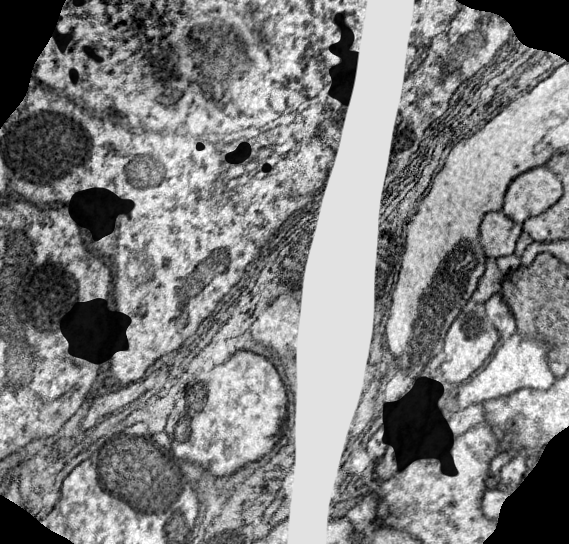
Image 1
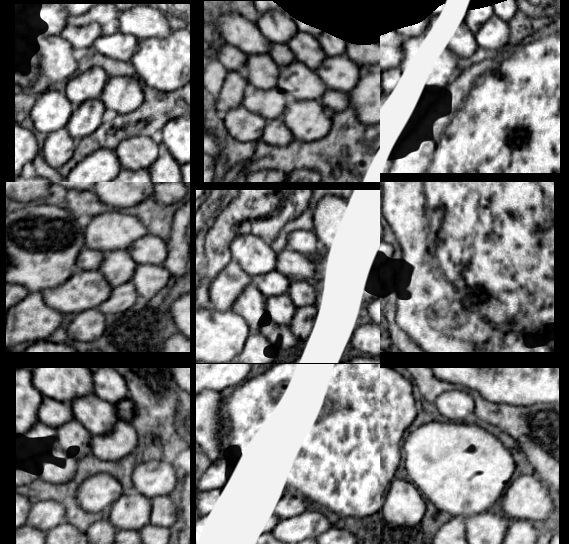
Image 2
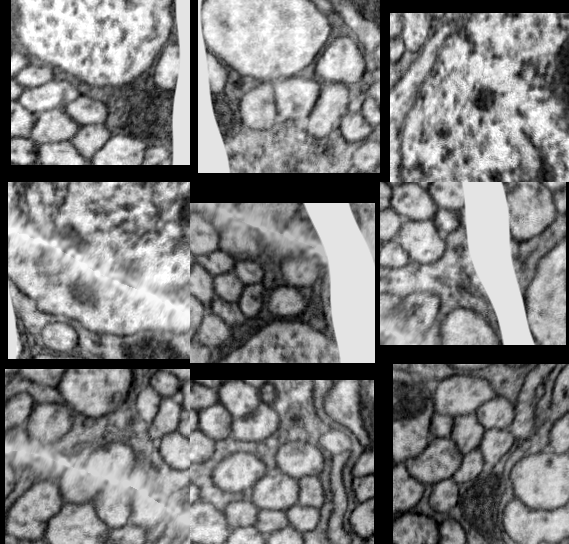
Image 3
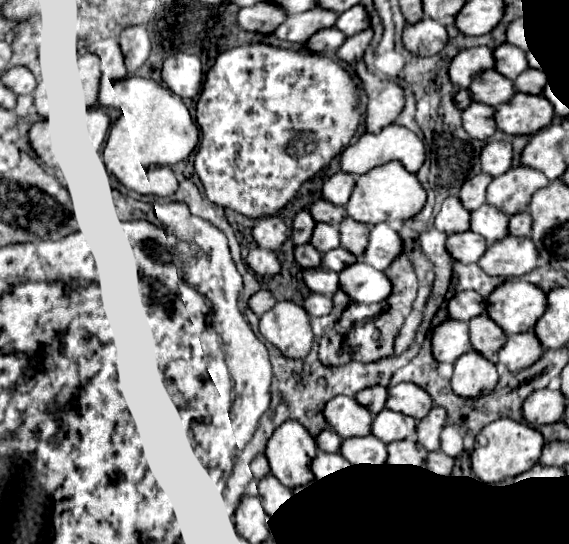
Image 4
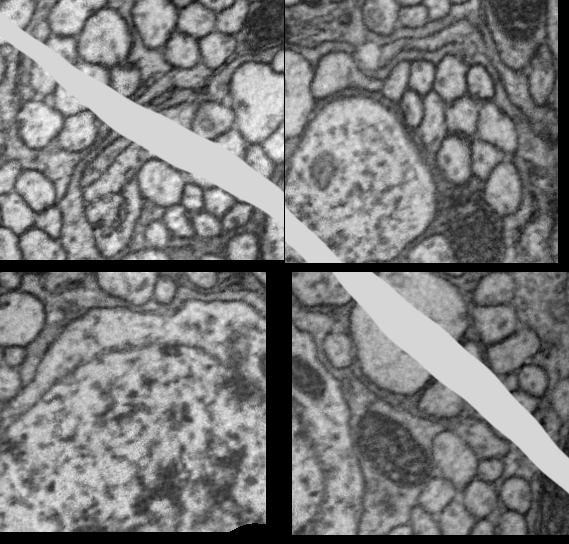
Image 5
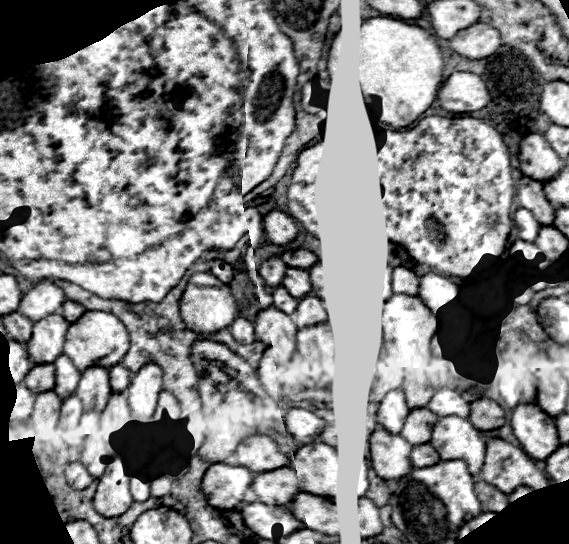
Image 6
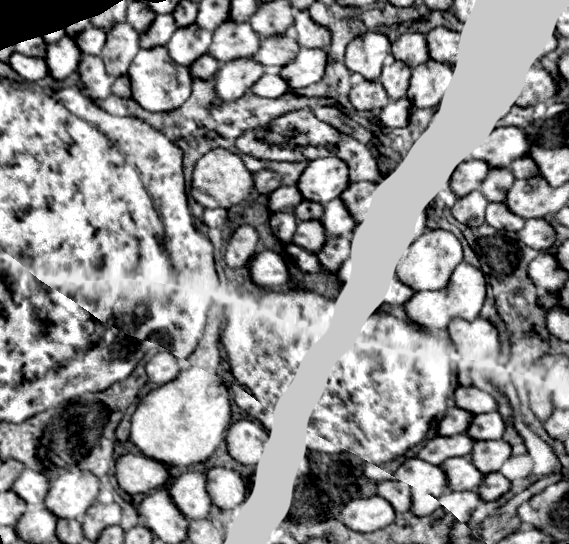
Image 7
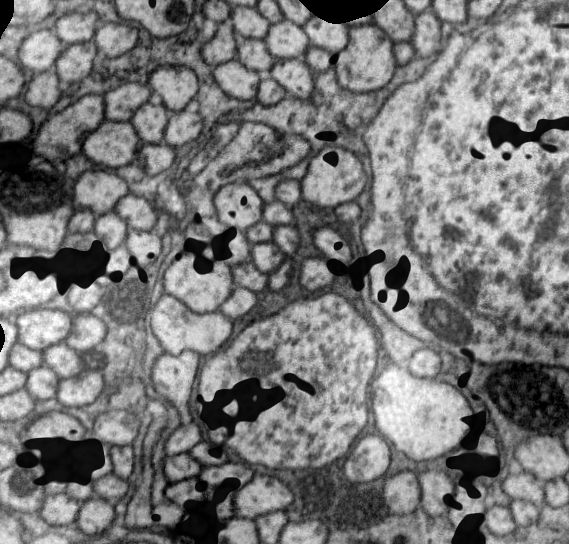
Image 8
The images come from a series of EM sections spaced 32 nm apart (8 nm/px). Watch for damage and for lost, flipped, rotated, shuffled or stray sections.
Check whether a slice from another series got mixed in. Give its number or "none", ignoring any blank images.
1

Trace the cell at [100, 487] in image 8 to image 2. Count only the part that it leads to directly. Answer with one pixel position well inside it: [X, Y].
[157, 539]

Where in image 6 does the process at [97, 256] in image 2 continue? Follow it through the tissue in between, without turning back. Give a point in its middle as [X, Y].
[424, 454]

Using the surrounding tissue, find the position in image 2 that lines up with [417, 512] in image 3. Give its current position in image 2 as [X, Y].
[51, 340]

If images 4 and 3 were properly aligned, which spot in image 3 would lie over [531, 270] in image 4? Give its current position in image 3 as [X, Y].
[442, 378]

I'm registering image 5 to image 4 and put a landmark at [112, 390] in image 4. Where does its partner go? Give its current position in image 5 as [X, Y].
[166, 429]

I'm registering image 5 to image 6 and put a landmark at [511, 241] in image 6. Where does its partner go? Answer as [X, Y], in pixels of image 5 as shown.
[391, 99]

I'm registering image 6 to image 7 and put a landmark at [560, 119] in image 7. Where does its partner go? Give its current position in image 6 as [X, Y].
[410, 516]

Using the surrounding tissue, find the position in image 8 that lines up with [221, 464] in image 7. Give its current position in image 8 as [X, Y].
[401, 470]

